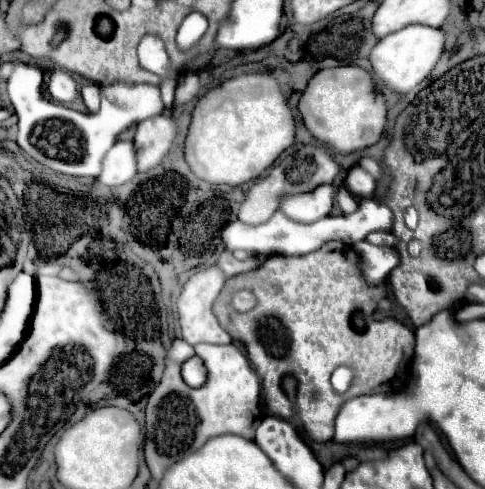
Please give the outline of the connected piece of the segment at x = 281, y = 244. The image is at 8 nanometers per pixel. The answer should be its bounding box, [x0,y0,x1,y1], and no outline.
[221,166,391,256]

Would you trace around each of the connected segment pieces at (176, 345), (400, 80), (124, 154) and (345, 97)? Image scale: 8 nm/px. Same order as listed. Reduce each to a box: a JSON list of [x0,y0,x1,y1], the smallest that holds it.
[[165,340,195,364],[369,24,445,94],[97,140,137,186],[297,66,387,154]]

